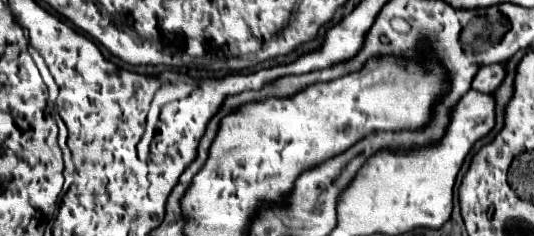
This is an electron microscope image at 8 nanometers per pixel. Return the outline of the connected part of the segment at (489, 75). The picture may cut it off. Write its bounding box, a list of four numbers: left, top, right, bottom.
[473,63,505,93]

